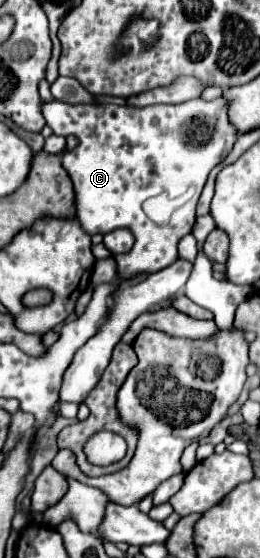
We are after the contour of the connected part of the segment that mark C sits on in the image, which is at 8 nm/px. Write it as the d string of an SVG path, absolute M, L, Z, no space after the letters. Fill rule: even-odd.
M191 99L179 105L151 105L151 107L119 107L119 105L67 105L67 103L43 103L43 115L47 125L53 129L55 135L75 135L79 139L79 145L73 151L67 151L63 155L63 167L69 171L71 181L75 185L75 205L77 205L77 217L81 221L81 227L89 235L105 235L117 227L127 227L135 235L135 245L129 253L117 255L117 269L121 279L129 279L135 273L155 273L171 263L177 261L177 243L183 235L191 233L191 227L195 223L195 205L199 201L201 189L207 181L209 171L223 161L223 157L231 151L237 135L235 127L229 127L227 123L227 107L223 99L215 101L203 101L203 99ZM193 187L193 199L189 199L179 211L175 211L173 221L169 225L161 227L153 223L145 211L143 203L155 195L167 193L171 200L184 196Z

